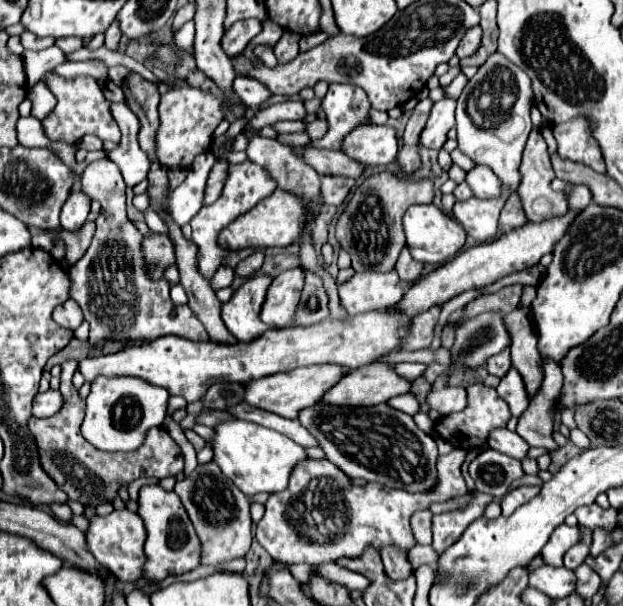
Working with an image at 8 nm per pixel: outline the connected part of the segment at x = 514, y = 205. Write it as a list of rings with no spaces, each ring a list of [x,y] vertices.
[[[512,195],[512,197],[508,197],[508,201],[500,213],[500,227],[502,229],[516,229],[522,225],[526,225],[526,215],[522,211],[518,195]]]

